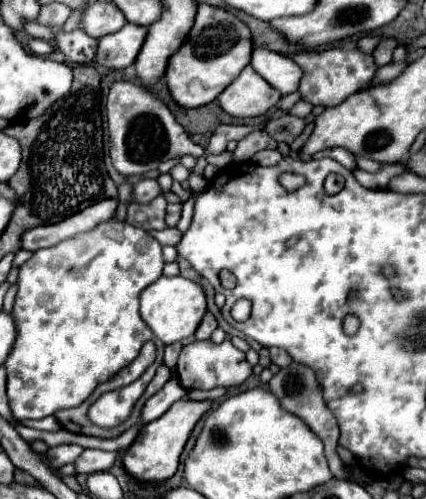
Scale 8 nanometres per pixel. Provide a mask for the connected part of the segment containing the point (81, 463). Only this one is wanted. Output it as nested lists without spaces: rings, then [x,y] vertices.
[[[83,450],[83,454],[75,460],[77,474],[93,474],[101,470],[109,470],[115,462],[117,452],[103,452],[103,450]]]

